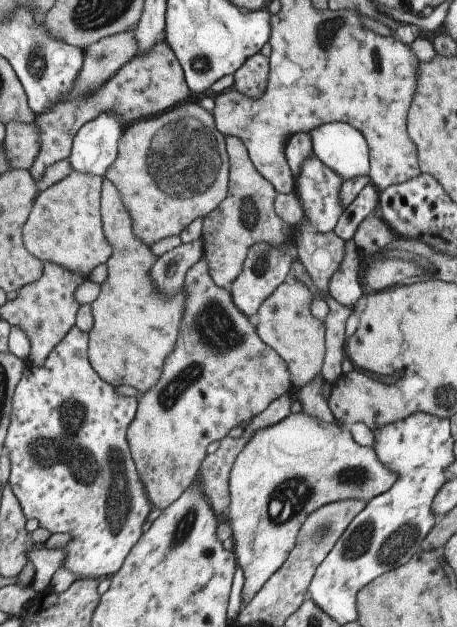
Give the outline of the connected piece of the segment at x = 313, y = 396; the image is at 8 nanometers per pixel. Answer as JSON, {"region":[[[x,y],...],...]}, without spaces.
{"region":[[[319,374],[313,381],[309,382],[305,387],[295,390],[298,401],[303,406],[303,411],[313,418],[319,418],[321,422],[327,424],[336,423],[328,404],[328,388],[326,381]]]}

